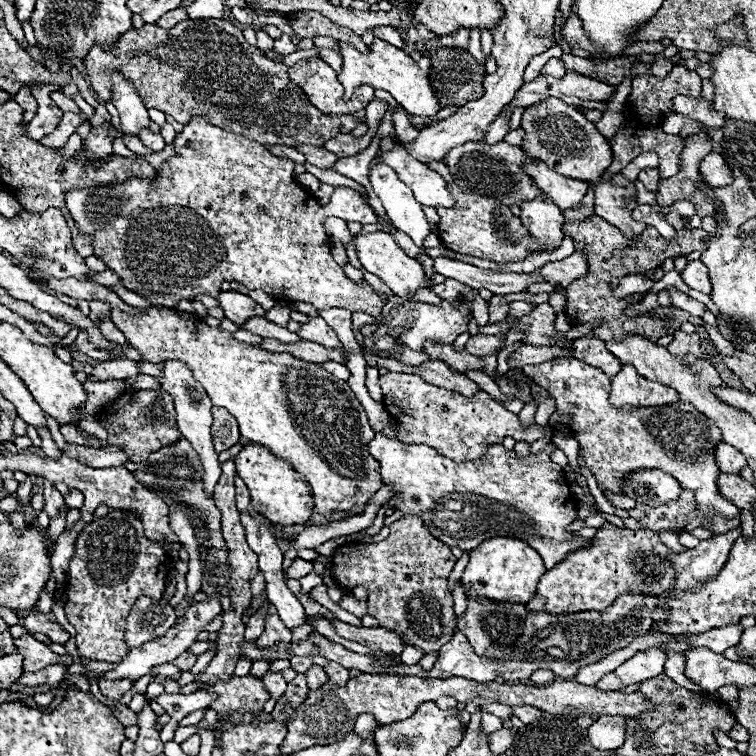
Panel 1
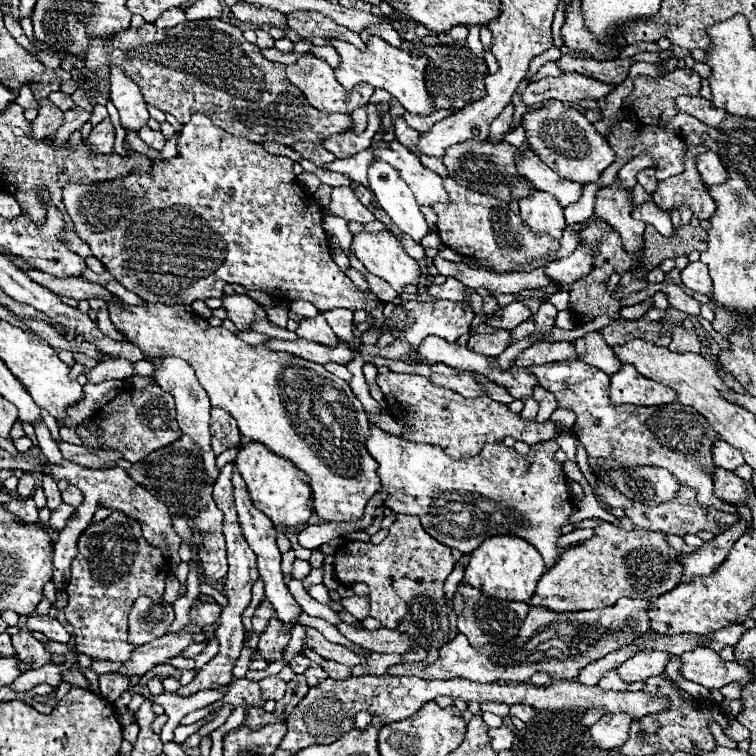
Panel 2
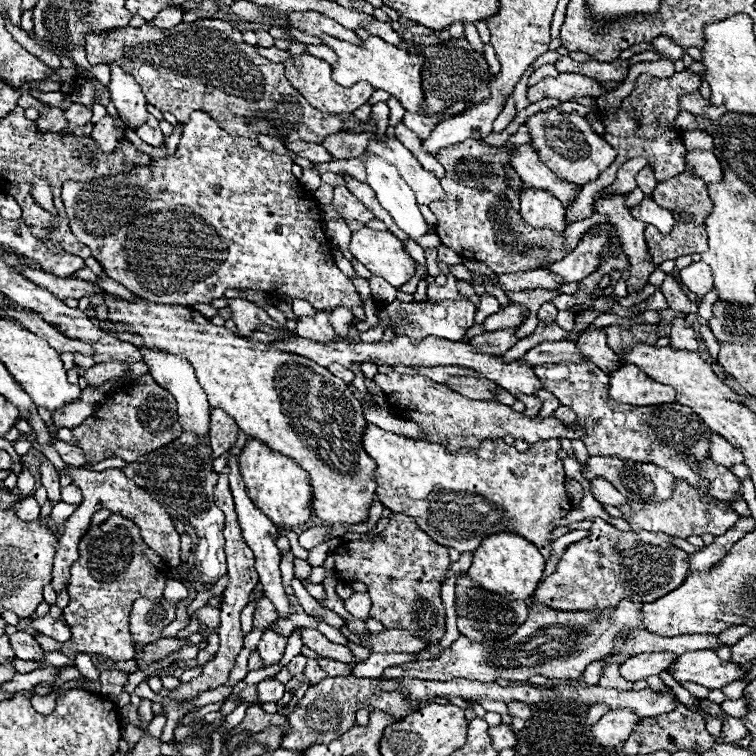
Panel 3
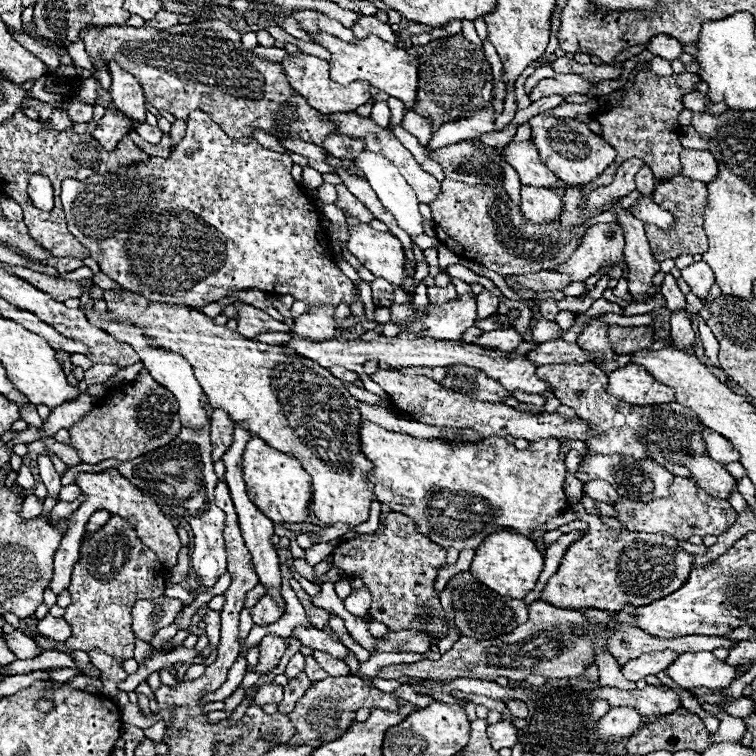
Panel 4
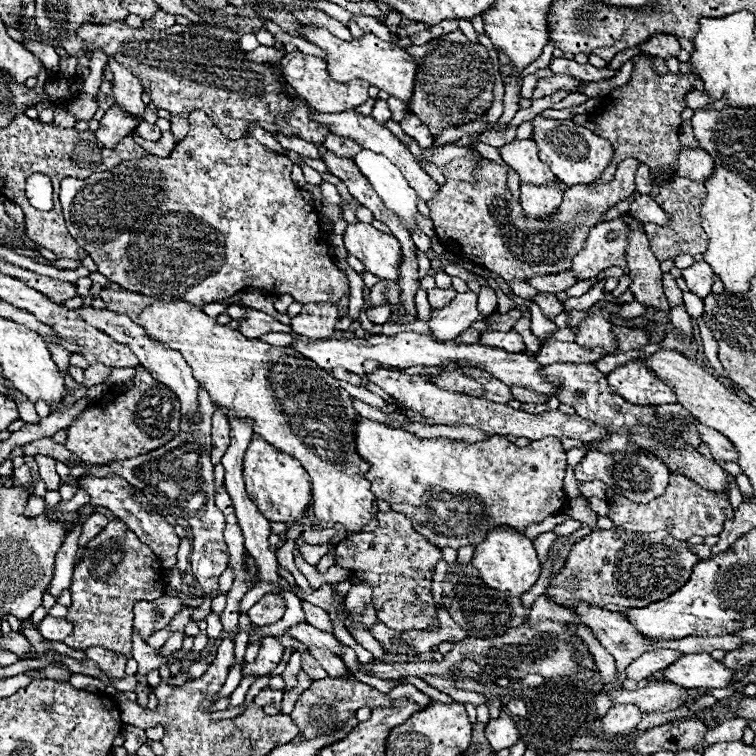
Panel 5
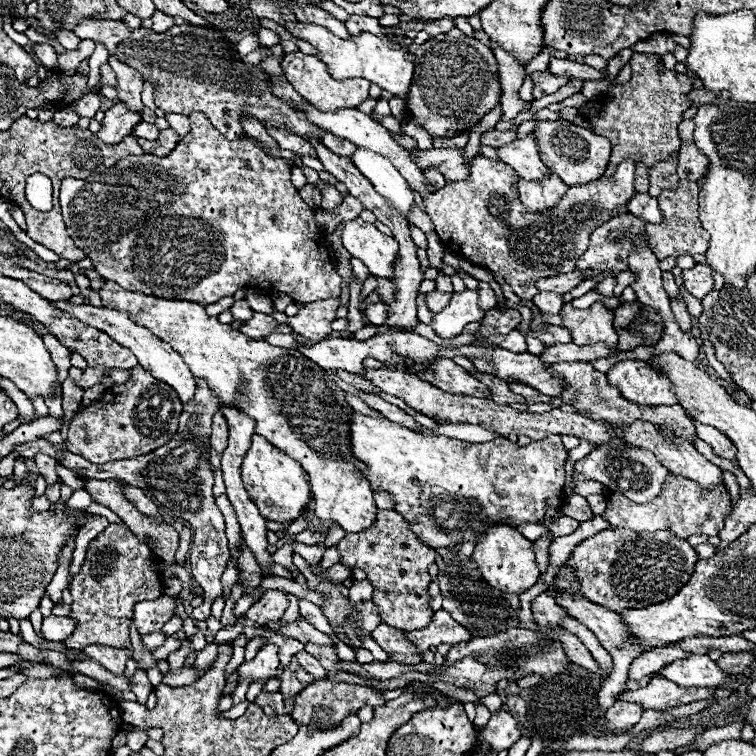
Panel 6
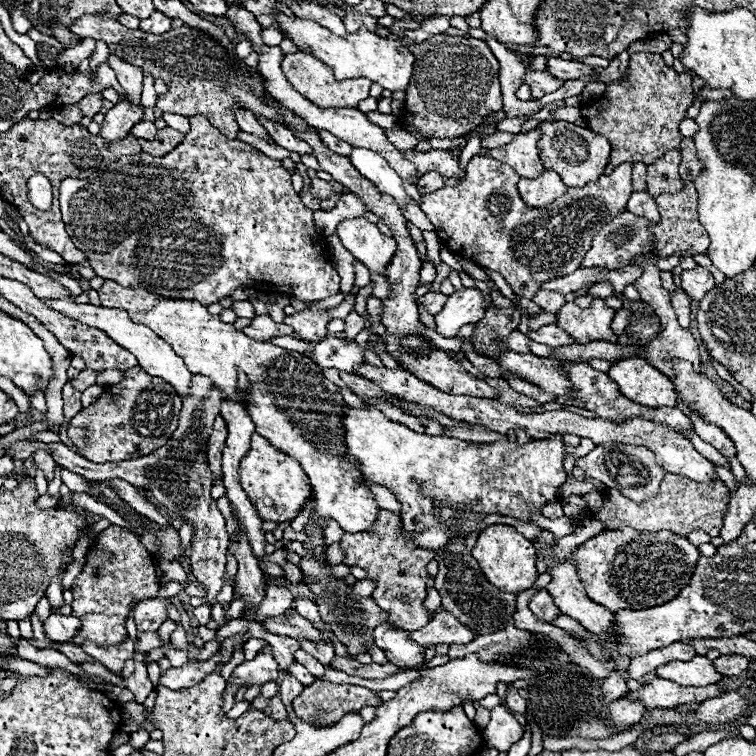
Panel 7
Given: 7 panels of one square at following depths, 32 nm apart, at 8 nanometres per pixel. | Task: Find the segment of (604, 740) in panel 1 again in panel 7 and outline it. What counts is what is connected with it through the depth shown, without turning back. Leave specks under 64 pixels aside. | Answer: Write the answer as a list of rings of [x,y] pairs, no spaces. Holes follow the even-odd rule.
[[[622,696],[610,704],[610,720],[620,728],[630,728],[642,718],[644,710],[646,708],[640,700],[628,700],[628,696]]]

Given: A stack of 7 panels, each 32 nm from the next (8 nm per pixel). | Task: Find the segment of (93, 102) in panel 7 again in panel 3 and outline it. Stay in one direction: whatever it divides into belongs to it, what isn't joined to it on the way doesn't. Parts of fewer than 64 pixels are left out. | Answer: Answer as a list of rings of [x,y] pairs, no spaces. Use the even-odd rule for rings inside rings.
[[[74,102],[74,104],[66,110],[66,118],[68,118],[68,128],[66,128],[64,132],[74,130],[76,126],[88,124],[88,122],[90,122],[90,118],[92,118],[92,108],[88,108],[88,106],[84,106],[84,104],[76,104],[76,102]]]

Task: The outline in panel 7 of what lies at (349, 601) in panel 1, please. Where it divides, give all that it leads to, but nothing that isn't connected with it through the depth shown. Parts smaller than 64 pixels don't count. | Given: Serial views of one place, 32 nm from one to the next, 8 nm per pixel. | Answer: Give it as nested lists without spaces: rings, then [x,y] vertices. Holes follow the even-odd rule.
[[[366,578],[366,580],[360,580],[360,582],[354,584],[354,590],[356,590],[360,596],[372,596],[374,588],[376,588],[376,580],[372,580],[372,578]]]

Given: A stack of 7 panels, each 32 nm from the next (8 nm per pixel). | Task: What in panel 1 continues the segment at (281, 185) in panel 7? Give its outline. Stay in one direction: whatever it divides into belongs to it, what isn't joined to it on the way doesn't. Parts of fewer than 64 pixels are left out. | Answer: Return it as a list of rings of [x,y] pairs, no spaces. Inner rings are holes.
[[[194,116],[190,120],[190,124],[184,126],[184,130],[178,134],[176,138],[176,154],[172,158],[168,158],[166,162],[162,162],[162,166],[156,170],[154,178],[128,178],[126,182],[118,182],[118,184],[108,184],[108,186],[96,186],[96,188],[70,188],[66,192],[66,208],[70,210],[72,220],[76,222],[78,230],[86,236],[92,238],[92,246],[94,246],[94,256],[98,256],[114,274],[118,274],[118,278],[122,280],[122,284],[140,294],[142,298],[146,298],[150,304],[160,304],[160,306],[176,306],[180,300],[188,300],[192,302],[192,296],[212,296],[216,298],[216,292],[222,290],[222,282],[238,282],[244,284],[248,290],[262,290],[266,294],[270,294],[276,300],[284,300],[284,302],[310,302],[314,304],[318,310],[328,310],[328,308],[346,308],[350,312],[366,312],[374,318],[380,318],[380,312],[386,304],[386,300],[382,296],[378,296],[368,284],[360,286],[354,284],[344,270],[332,260],[330,254],[330,242],[328,242],[328,234],[324,232],[324,220],[328,216],[338,216],[344,218],[346,222],[362,222],[362,224],[374,224],[378,218],[372,212],[372,208],[368,208],[368,204],[364,204],[364,200],[360,198],[360,194],[352,188],[346,186],[338,186],[332,192],[332,200],[326,206],[320,205],[316,199],[308,194],[294,178],[294,162],[286,160],[286,158],[278,158],[274,154],[270,154],[262,144],[248,140],[244,136],[226,132],[218,126],[212,126],[208,120],[204,120],[202,116]]]

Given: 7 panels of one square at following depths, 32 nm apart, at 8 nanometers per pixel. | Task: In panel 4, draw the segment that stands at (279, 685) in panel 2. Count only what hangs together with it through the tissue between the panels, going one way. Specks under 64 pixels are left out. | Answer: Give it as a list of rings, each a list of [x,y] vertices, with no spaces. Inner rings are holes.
[[[266,684],[266,686],[262,686],[262,688],[256,692],[254,704],[258,704],[258,706],[264,706],[264,704],[274,704],[274,706],[278,706],[280,700],[282,700],[282,692],[284,692],[282,686]]]

